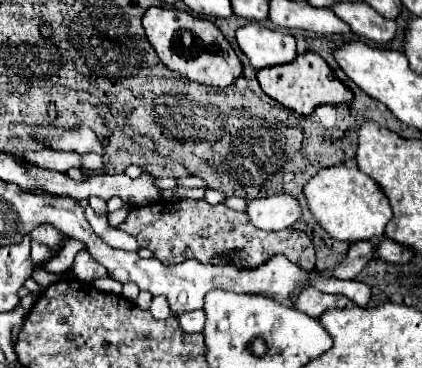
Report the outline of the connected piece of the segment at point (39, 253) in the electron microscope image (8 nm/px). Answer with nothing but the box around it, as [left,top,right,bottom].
[32,242,54,264]

